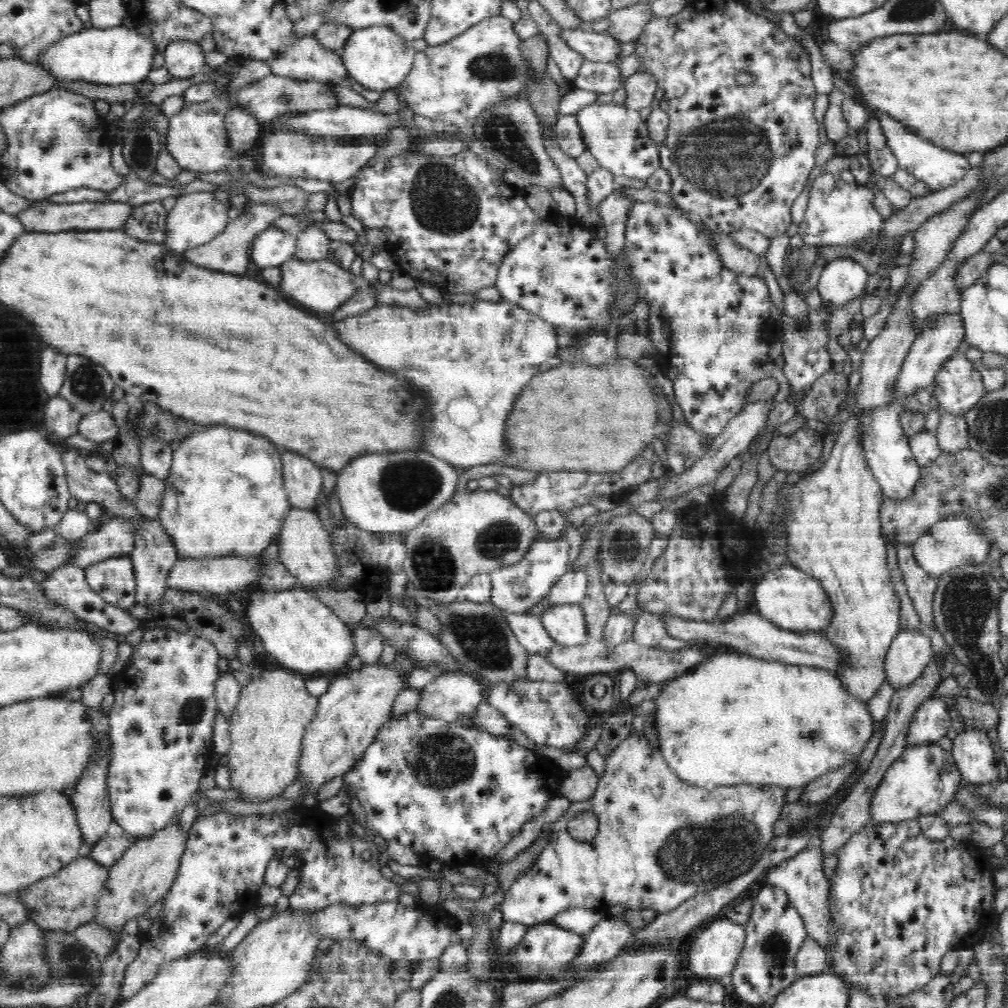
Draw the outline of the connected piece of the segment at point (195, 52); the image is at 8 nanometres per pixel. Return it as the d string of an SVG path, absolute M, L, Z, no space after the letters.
M192 43L170 44L164 52L164 66L172 78L190 78L203 72L206 65L201 47Z

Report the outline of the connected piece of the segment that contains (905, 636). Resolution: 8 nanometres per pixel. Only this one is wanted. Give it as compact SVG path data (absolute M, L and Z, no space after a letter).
M901 628L884 660L889 686L906 690L927 670L935 654L932 642L920 630Z

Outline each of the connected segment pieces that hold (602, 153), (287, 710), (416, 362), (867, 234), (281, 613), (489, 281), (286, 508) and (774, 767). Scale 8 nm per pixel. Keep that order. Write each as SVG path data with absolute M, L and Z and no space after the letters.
M596 101L578 112L576 119L587 150L613 176L625 176L646 182L661 167L659 146L649 136L643 112L617 106L615 103L599 104Z
M266 670L242 687L230 719L231 748L227 768L232 786L252 800L268 800L282 792L297 773L302 742L315 715L318 697L310 695L300 675Z
M487 298L472 302L472 304L464 303L451 305L438 305L428 303L425 309L412 309L404 305L376 305L368 309L365 313L360 313L356 316L351 316L348 320L339 320L336 318L331 325L339 333L339 339L344 341L344 344L350 345L356 353L364 357L367 361L373 362L376 366L383 368L386 372L395 373L398 377L406 377L410 380L413 386L419 386L425 392L425 396L430 399L430 412L424 416L424 450L436 458L441 458L447 463L453 464L460 469L466 469L480 464L502 464L506 456L512 454L512 448L508 445L508 441L504 440L504 420L508 420L508 414L512 410L512 402L518 396L518 392L528 384L528 380L532 380L532 376L541 370L542 362L552 361L554 356L558 354L558 348L561 344L562 332L550 323L546 323L544 319L537 318L532 313L518 307L517 304L510 303L507 300L500 299L499 301L490 301Z
M824 173L813 181L805 217L799 224L798 234L804 243L814 247L841 246L860 250L860 246L867 242L873 250L868 254L893 252L893 257L900 256L899 238L886 239L881 236L881 224L886 218L882 218L873 208L871 187L849 185L838 173Z
M294 587L289 590L282 590L282 592L252 592L252 596L245 598L248 604L246 604L245 612L242 616L247 628L252 629L256 633L256 636L260 638L260 641L264 644L264 650L268 654L272 654L284 668L288 670L300 670L300 674L330 674L330 672L340 672L342 668L346 668L346 662L351 662L354 657L354 642L352 642L352 632L348 630L348 626L330 610L326 604L322 604L320 600L314 596L308 595L308 592L297 591Z
M465 151L456 156L427 156L426 154L400 154L400 156L392 156L388 158L372 158L364 168L360 168L356 174L356 184L348 192L350 206L352 206L351 215L359 219L366 228L386 228L387 242L392 244L392 249L396 258L398 258L398 266L402 268L410 268L410 270L402 270L405 274L409 274L412 278L426 282L426 284L444 284L444 286L436 286L444 293L466 293L474 294L477 290L486 287L494 287L496 275L500 268L502 258L510 252L512 246L516 246L518 242L522 242L522 238L527 234L533 233L533 228L538 226L540 218L534 210L526 203L526 190L513 190L503 181L503 178L493 170L485 158L476 156L474 152Z
M224 425L199 427L198 430L182 440L179 447L173 452L172 464L164 481L164 486L166 486L164 490L169 491L162 497L157 519L170 535L180 559L260 555L261 552L268 552L268 548L272 548L272 544L276 544L278 536L284 528L284 520L292 507L283 480L283 451L279 447L274 447L266 437Z
M722 651L689 673L671 680L656 699L656 728L661 758L669 770L688 786L708 790L732 784L804 786L846 760L859 757L875 732L868 707L845 694L836 673L766 661Z

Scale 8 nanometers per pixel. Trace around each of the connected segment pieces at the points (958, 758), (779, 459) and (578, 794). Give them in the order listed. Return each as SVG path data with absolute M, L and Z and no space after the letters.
M965 728L953 740L951 753L963 780L973 785L999 782L1003 768L987 733Z
M806 424L790 436L773 434L769 440L767 454L774 468L806 474L808 470L812 470L810 464L820 458L822 444L818 440L814 425Z
M588 764L580 769L566 771L564 775L560 790L570 802L586 803L586 798L590 798L594 794L599 782L596 771Z

